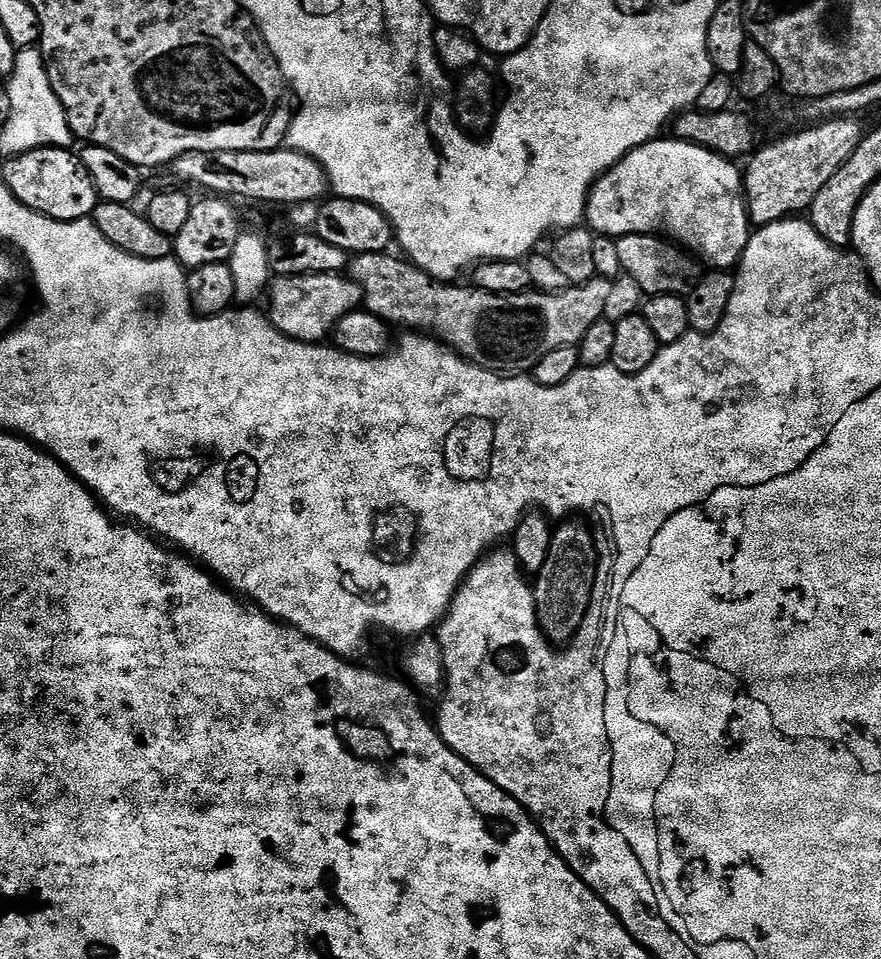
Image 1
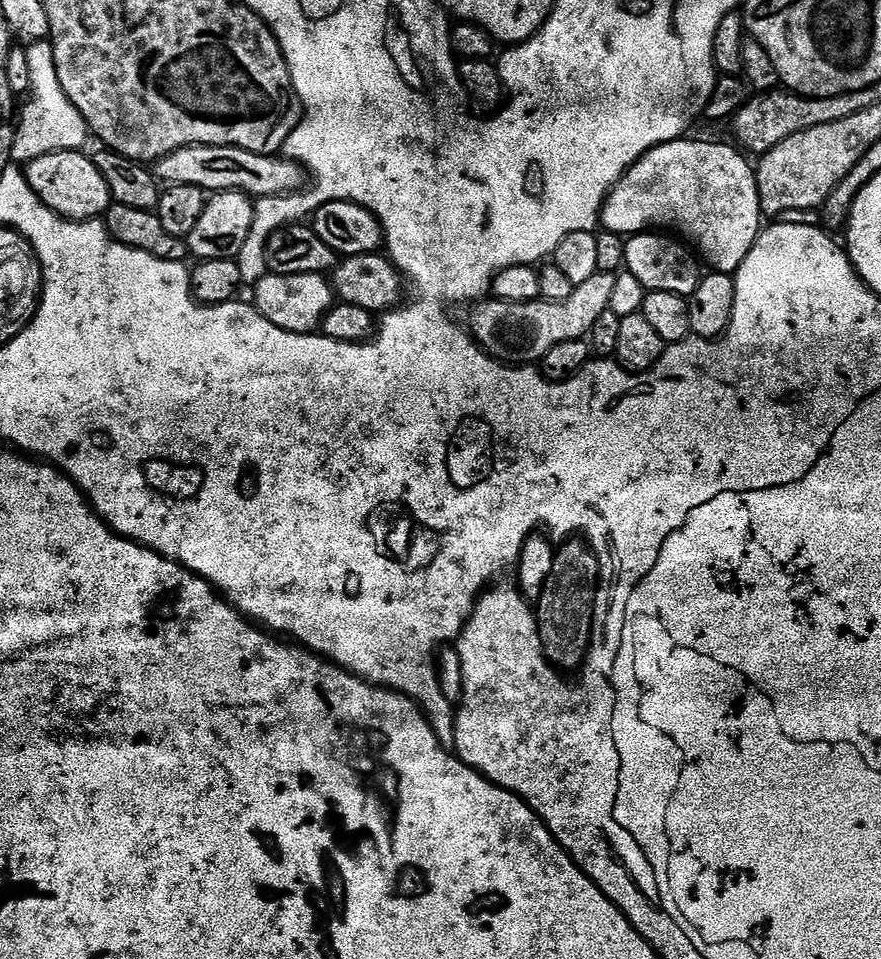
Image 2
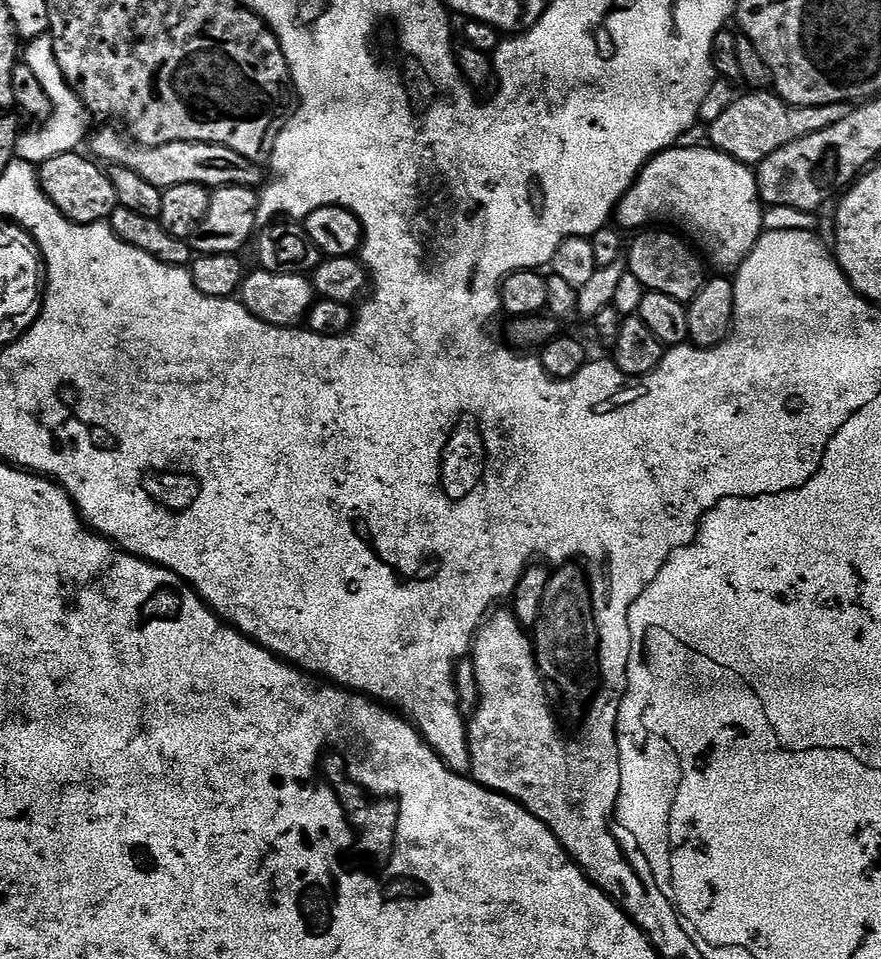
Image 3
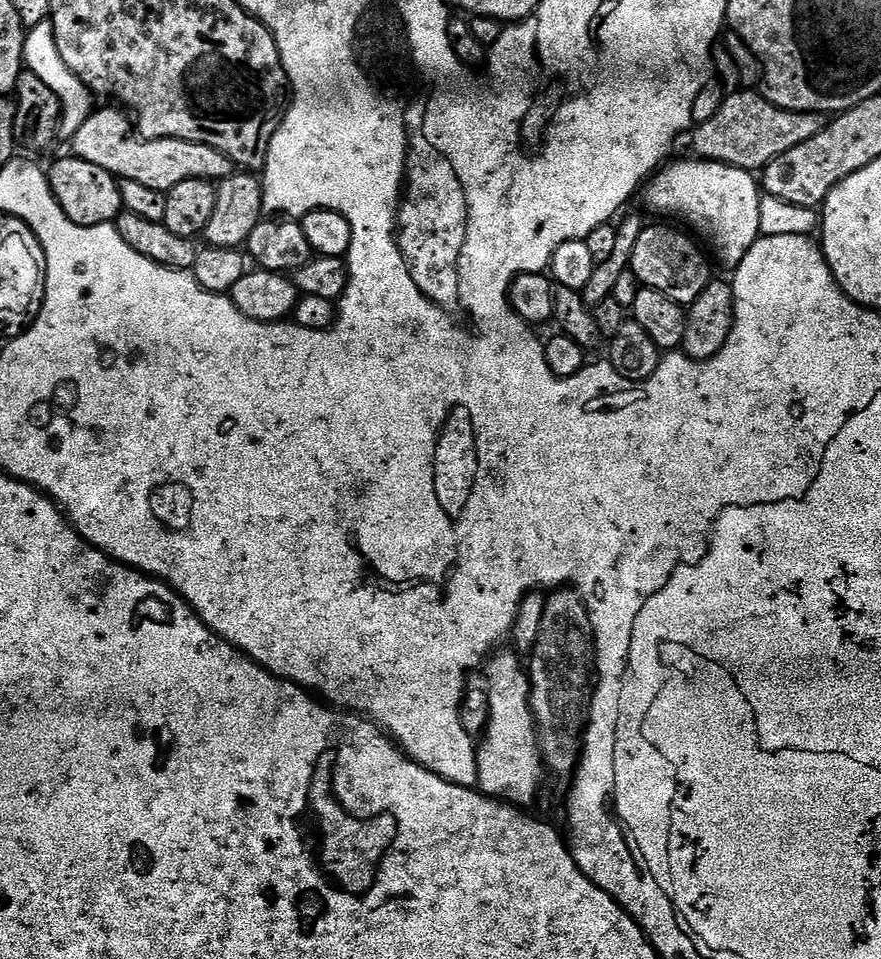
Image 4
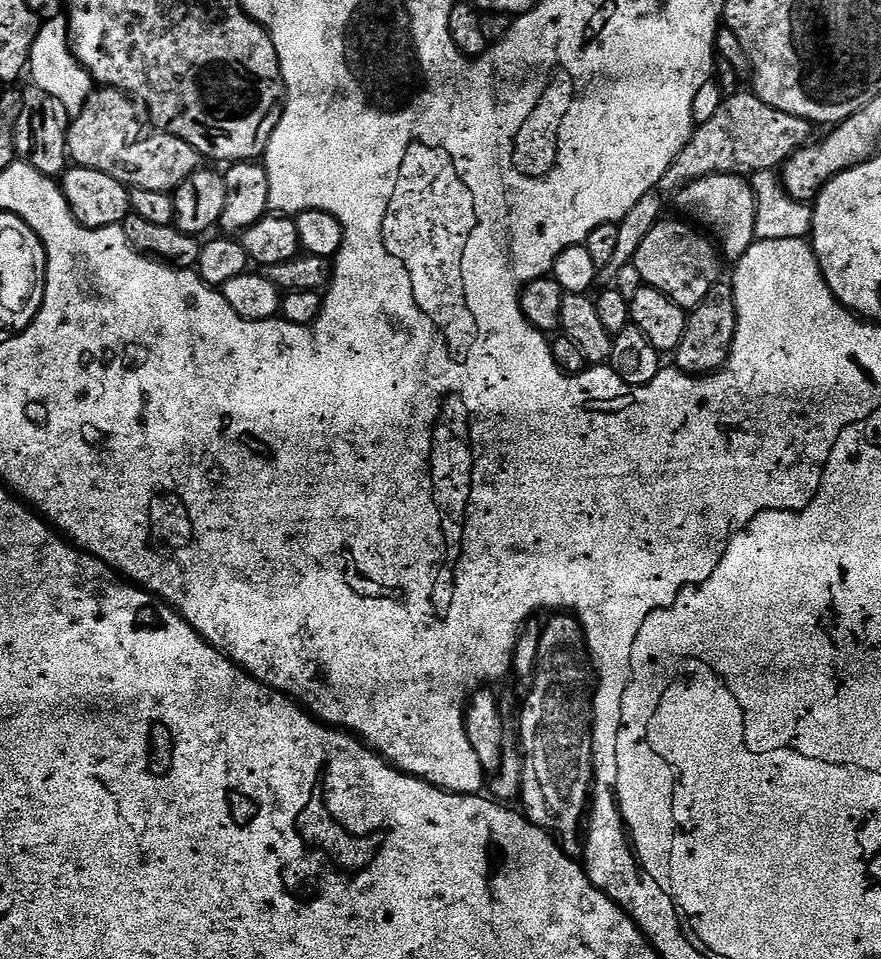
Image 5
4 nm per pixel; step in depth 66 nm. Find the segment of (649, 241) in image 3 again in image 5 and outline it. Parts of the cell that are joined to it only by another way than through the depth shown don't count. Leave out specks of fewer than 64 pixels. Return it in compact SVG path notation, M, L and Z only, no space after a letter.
M662 218L654 230L642 238L634 263L647 287L666 294L666 298L673 300L679 308L691 310L699 306L715 284L721 283L722 256L717 245L703 231L683 219L668 219Z

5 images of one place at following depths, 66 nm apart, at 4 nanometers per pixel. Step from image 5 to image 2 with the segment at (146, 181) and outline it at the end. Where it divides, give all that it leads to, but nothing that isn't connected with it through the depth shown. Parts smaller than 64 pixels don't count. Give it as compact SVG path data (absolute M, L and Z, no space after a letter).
M192 144L188 148L174 150L162 159L155 161L154 175L157 181L163 182L165 185L198 186L208 194L244 192L253 198L259 198L259 196L279 198L297 191L305 183L306 169L303 164L298 164L280 154L263 156L254 154L250 150L231 148L230 146Z

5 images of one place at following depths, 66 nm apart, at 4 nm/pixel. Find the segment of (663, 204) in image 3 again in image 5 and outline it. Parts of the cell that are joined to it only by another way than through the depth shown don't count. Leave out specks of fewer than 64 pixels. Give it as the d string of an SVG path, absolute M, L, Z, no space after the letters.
M730 174L703 176L685 184L675 196L677 206L685 212L683 215L715 237L725 261L735 262L742 259L746 250L750 250L750 246L756 243L756 200L752 185L745 177Z

